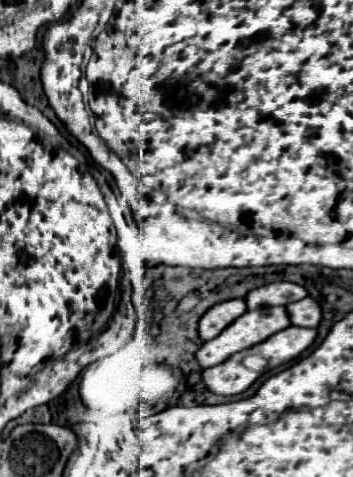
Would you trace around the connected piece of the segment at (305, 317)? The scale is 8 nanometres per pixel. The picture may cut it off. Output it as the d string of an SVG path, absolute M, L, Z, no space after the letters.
M304 297L302 301L294 301L294 305L286 307L292 319L292 325L296 327L318 327L322 319L320 303L312 297Z

